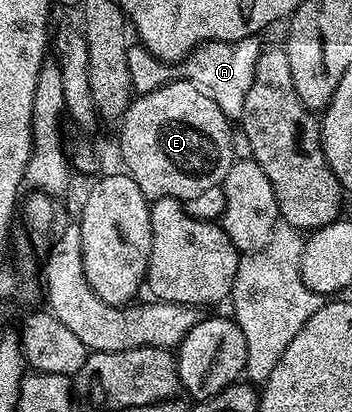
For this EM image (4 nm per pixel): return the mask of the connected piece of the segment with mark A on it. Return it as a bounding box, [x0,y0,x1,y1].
[180,37,264,119]

